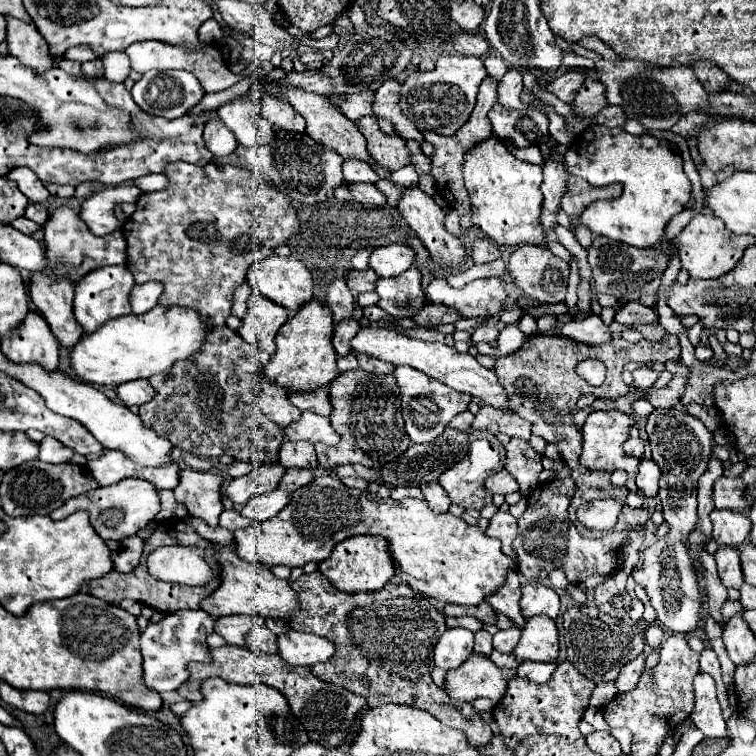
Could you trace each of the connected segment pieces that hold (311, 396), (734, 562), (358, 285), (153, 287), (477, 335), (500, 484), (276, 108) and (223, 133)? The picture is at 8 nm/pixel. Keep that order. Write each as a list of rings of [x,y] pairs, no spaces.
[[[315,388],[315,390],[287,390],[289,400],[299,408],[299,410],[309,410],[321,416],[329,416],[331,414],[331,402],[329,402],[329,394],[327,388]]]
[[[719,546],[715,552],[717,568],[719,568],[719,578],[727,588],[739,588],[743,584],[743,572],[739,564],[739,548],[725,548]]]
[[[351,268],[349,270],[349,276],[347,276],[347,286],[351,290],[355,290],[357,294],[359,292],[371,292],[371,290],[375,290],[377,280],[379,280],[379,276],[371,268],[365,268],[365,270]]]
[[[155,280],[135,284],[129,294],[129,304],[131,304],[133,314],[145,314],[147,310],[151,310],[157,304],[161,292],[163,292],[163,286],[161,282],[155,282]]]
[[[483,324],[483,326],[475,328],[475,332],[471,334],[471,342],[473,344],[477,344],[477,342],[493,342],[497,338],[497,334],[499,334],[499,330],[495,326]]]
[[[499,470],[497,474],[489,476],[489,478],[485,480],[485,488],[491,490],[493,494],[501,494],[501,496],[519,490],[517,482],[513,480],[513,476],[511,476],[507,470]]]
[[[265,96],[261,116],[269,120],[275,126],[275,130],[287,130],[287,132],[299,132],[299,134],[305,132],[305,120],[285,100]]]
[[[211,118],[207,122],[203,136],[205,136],[205,144],[213,152],[213,156],[219,156],[219,158],[229,156],[237,148],[237,140],[233,138],[231,130],[219,118]]]

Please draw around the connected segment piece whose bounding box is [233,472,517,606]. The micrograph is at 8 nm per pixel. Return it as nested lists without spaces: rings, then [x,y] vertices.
[[[321,474],[317,476],[309,486],[299,488],[293,494],[291,504],[277,514],[275,518],[269,518],[265,522],[257,522],[249,528],[235,530],[235,544],[237,544],[237,556],[249,564],[261,564],[261,566],[305,566],[307,562],[321,562],[329,558],[331,544],[335,544],[335,536],[347,534],[347,538],[355,534],[381,534],[391,540],[391,554],[395,564],[395,574],[409,584],[415,592],[431,596],[439,602],[449,604],[461,604],[461,606],[477,606],[485,600],[485,596],[493,594],[501,584],[505,584],[509,572],[517,572],[515,560],[505,556],[501,552],[501,542],[485,536],[477,526],[465,524],[461,518],[455,518],[453,514],[435,514],[425,500],[405,498],[405,500],[391,500],[391,498],[377,498],[375,494],[367,490],[353,490],[341,484],[339,476],[335,474]]]

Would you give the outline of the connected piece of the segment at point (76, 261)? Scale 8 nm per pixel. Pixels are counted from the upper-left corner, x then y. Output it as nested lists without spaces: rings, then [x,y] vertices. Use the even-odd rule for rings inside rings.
[[[63,206],[57,208],[51,218],[43,226],[45,232],[45,252],[49,258],[49,270],[47,274],[51,278],[67,278],[69,282],[79,282],[85,274],[91,270],[97,270],[101,266],[109,264],[125,264],[127,262],[127,242],[121,230],[115,230],[113,234],[105,238],[99,238],[89,232],[89,228],[81,222],[77,212]]]

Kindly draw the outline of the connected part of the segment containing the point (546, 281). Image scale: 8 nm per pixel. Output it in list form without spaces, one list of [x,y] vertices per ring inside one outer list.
[[[521,244],[509,258],[509,276],[517,288],[523,290],[529,298],[539,304],[559,304],[565,300],[567,292],[567,278],[569,278],[569,264],[557,258],[551,250],[535,246],[535,244]]]

